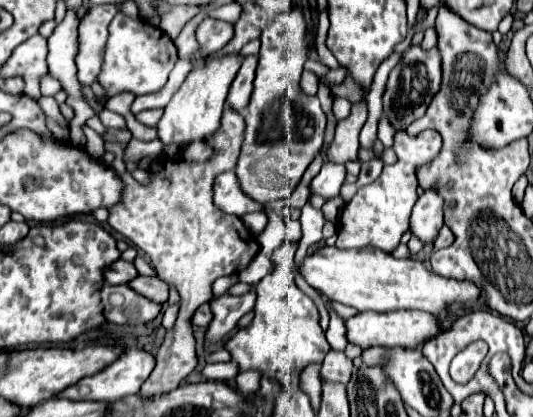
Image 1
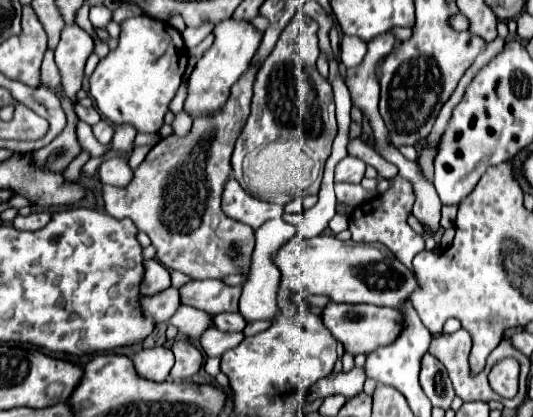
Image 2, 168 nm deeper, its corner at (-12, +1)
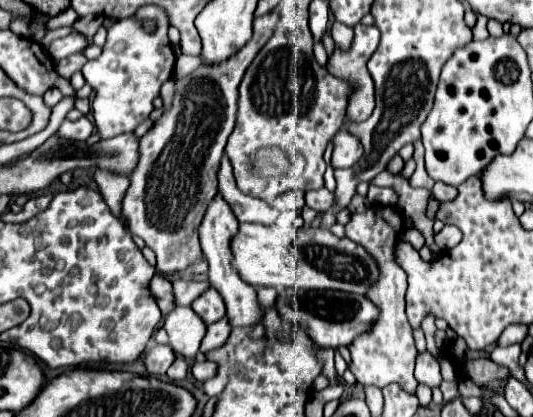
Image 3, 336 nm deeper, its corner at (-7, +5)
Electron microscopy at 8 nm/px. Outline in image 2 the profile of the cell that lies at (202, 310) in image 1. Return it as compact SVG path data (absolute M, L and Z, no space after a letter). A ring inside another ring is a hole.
M222 312L220 316L214 318L214 326L220 330L220 332L242 332L246 322L240 314L228 314L228 312Z

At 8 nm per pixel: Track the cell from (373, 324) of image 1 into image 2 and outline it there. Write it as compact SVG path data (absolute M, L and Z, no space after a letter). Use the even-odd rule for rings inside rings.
M330 302L324 306L320 314L324 326L330 330L330 334L344 346L348 354L368 354L376 350L378 346L384 346L392 342L402 328L402 316L396 308L380 308L372 304L336 304Z

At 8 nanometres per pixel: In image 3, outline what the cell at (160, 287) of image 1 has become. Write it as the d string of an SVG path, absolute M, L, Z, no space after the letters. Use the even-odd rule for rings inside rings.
M213 286L207 288L207 292L203 292L203 296L199 296L199 300L193 300L191 308L203 318L205 324L213 324L221 316L225 316L223 298L219 296L219 292Z

